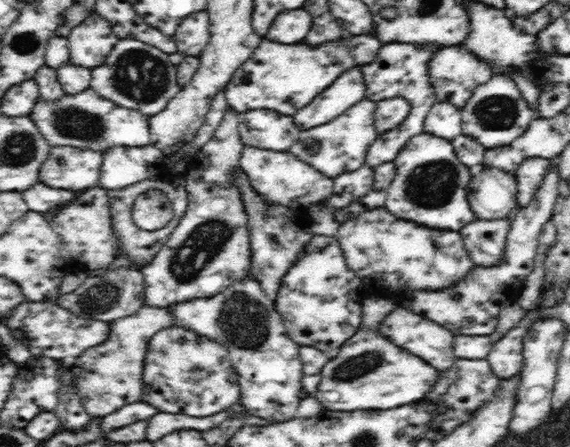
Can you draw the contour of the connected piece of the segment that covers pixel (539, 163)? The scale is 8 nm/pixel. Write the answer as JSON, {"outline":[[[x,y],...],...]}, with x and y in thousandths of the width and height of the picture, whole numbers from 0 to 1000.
{"outline":[[[932,351],[909,371],[902,389],[904,400],[907,400],[905,461],[909,470],[933,450],[935,436],[951,414],[956,389],[961,387],[967,369],[970,369],[967,356]]]}

